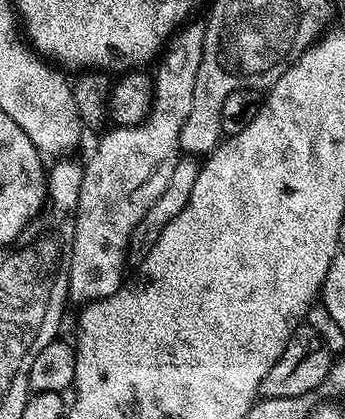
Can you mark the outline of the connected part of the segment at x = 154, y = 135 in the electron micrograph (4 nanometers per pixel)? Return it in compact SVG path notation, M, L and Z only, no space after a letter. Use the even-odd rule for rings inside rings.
M189 21L168 40L166 46L163 48L162 54L159 56L158 62L155 64L156 77L151 80L152 82L152 108L144 122L134 125L133 127L117 127L113 126L112 131L105 130L104 136L100 139L100 144L96 147L96 152L89 157L88 163L83 164L84 176L82 177L82 189L78 193L78 205L74 212L74 226L70 232L72 238L72 251L70 247L70 258L67 260L66 266L68 269L68 299L71 302L76 302L76 305L83 305L85 303L92 303L96 299L105 299L113 295L120 284L126 278L126 260L128 257L128 242L134 233L134 229L146 217L146 209L150 209L150 205L154 205L154 201L158 201L158 197L162 197L162 189L166 189L167 183L170 182L170 177L174 174L174 165L178 165L178 161L182 157L180 149L180 130L182 125L186 125L186 117L190 117L190 105L194 102L194 81L198 78L198 65L202 61L202 49L204 48L204 28L203 22L196 23L197 21Z

